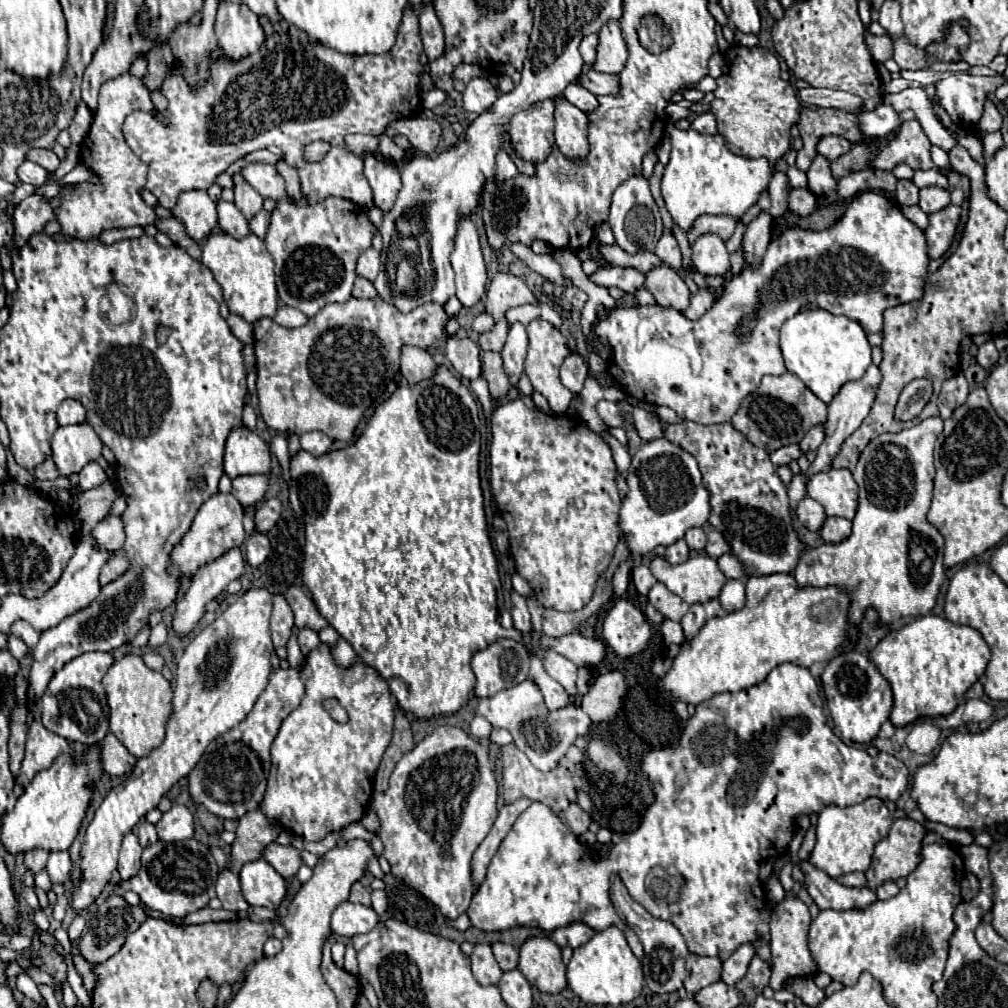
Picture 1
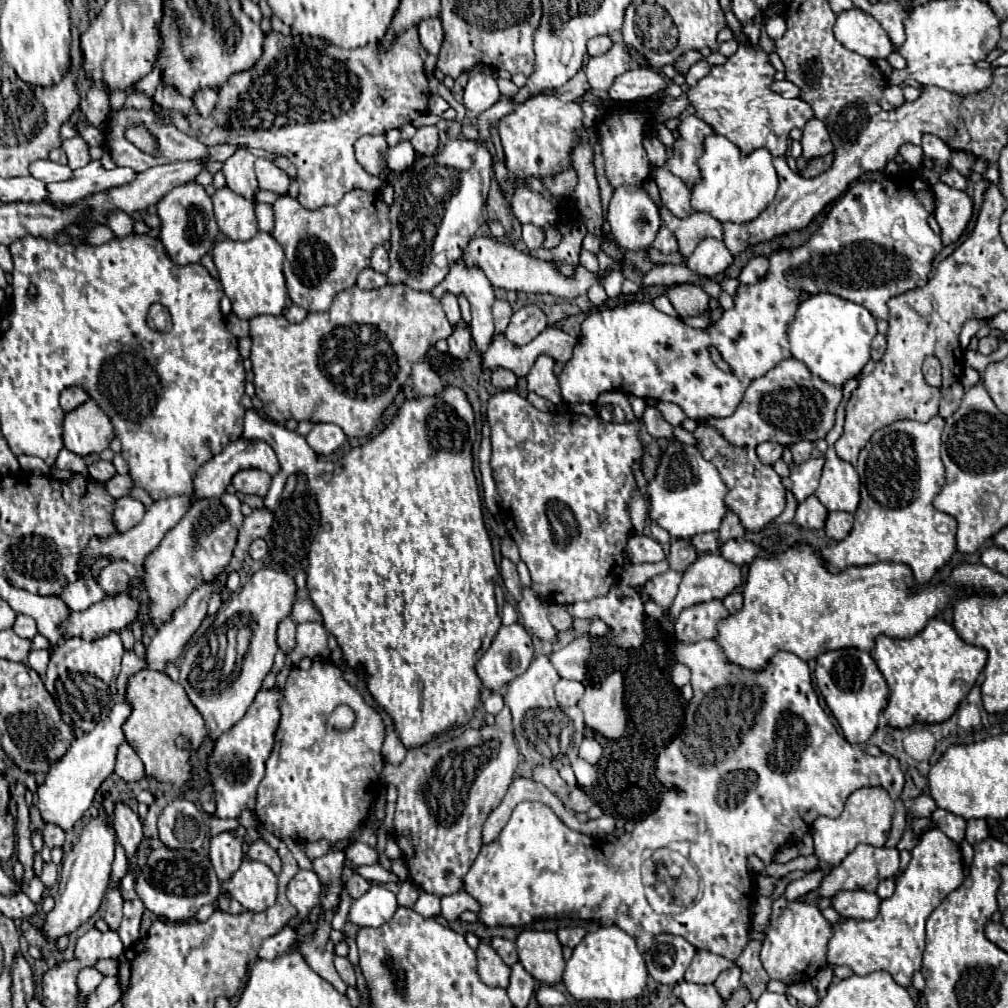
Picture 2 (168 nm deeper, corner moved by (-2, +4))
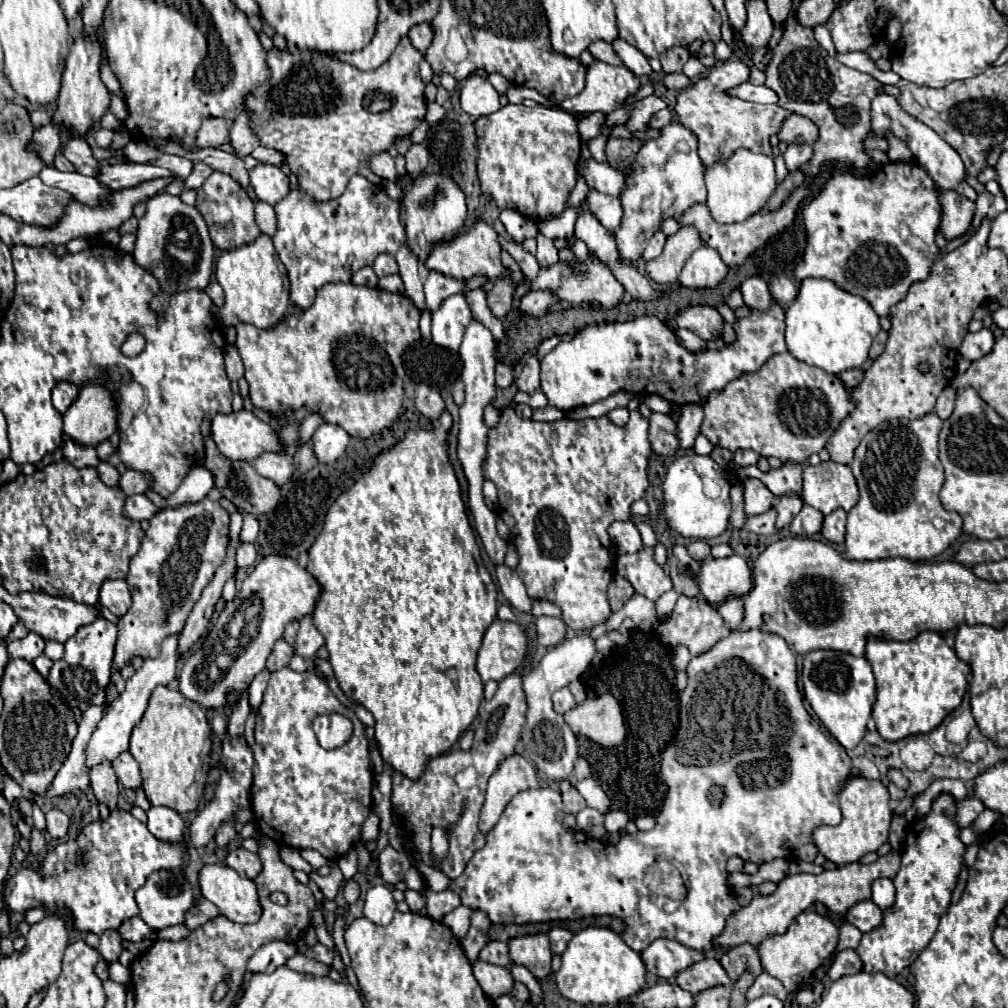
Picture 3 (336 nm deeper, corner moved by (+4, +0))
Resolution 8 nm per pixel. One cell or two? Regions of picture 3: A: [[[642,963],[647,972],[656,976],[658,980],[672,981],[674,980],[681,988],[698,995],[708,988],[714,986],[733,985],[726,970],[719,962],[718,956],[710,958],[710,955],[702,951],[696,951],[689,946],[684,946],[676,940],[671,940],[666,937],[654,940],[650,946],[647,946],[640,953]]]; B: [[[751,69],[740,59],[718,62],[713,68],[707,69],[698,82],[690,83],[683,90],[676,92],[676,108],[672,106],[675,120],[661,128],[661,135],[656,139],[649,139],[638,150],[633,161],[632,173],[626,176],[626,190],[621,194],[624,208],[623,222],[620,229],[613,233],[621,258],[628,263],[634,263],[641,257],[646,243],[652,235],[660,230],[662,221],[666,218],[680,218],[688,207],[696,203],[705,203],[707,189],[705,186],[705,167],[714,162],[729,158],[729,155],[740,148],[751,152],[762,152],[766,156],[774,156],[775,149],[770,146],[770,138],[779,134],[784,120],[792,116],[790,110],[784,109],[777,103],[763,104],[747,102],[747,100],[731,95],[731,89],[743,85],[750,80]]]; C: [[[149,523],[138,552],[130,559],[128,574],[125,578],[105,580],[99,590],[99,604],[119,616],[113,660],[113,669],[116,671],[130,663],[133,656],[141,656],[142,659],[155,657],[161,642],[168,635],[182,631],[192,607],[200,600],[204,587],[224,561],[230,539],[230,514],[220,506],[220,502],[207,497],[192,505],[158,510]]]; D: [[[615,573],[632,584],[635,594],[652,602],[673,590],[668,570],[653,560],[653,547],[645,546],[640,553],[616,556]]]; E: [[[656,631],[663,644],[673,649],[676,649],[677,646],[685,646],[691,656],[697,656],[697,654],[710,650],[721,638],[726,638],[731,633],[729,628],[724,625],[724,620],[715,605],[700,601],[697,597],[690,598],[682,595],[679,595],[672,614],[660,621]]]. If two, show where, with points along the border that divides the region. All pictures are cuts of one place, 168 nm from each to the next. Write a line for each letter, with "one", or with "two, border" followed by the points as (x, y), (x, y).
A: two, border (707, 955), (679, 971), (673, 977), (674, 979)
B: two, border (675, 119), (683, 123), (696, 136), (697, 154), (705, 166)
C: two, border (124, 579), (127, 581), (129, 588), (131, 604), (119, 617)
D: one
E: one

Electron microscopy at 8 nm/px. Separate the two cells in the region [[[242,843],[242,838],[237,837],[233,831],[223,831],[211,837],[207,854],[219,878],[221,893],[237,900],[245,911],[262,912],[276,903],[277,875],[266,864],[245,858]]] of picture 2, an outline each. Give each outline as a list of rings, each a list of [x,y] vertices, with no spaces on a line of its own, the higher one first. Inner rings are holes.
[[[223,831],[211,837],[207,854],[219,881],[230,878],[238,870],[244,858],[242,843],[242,838],[233,831]]]
[[[243,858],[230,878],[220,881],[221,893],[234,898],[245,911],[262,912],[277,900],[277,875],[262,862]]]

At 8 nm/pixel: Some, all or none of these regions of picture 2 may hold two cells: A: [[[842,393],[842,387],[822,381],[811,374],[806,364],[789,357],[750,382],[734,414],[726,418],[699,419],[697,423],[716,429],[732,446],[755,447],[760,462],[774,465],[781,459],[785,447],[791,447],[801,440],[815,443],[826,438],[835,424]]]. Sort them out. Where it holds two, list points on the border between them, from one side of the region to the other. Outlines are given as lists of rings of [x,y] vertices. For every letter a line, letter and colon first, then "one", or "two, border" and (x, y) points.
A: two, border (755, 447), (764, 441), (774, 441), (784, 447)

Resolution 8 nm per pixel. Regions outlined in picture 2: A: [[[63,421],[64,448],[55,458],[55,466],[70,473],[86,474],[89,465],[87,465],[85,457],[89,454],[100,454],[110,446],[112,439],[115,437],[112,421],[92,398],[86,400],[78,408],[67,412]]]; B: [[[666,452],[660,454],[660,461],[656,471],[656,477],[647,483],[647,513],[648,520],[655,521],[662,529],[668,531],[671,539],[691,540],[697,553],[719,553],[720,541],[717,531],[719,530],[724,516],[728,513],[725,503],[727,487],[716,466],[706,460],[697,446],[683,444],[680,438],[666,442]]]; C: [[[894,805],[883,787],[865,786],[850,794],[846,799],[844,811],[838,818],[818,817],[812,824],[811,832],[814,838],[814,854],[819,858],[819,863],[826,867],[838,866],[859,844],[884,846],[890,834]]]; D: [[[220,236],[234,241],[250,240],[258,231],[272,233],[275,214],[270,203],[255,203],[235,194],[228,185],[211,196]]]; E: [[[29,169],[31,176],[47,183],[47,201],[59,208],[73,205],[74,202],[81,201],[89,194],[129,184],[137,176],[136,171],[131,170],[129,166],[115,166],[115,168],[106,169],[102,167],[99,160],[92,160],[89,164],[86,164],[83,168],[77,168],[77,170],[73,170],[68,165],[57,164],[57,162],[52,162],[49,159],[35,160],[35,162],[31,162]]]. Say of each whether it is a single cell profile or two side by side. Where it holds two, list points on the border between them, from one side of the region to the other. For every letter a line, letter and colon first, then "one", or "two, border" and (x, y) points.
A: two, border (64, 447), (74, 453), (84, 457)
B: two, border (716, 533), (714, 531), (703, 531), (696, 533), (691, 539)
C: one
D: two, border (255, 203), (254, 213), (259, 230)
E: two, border (73, 170), (70, 179), (47, 183)

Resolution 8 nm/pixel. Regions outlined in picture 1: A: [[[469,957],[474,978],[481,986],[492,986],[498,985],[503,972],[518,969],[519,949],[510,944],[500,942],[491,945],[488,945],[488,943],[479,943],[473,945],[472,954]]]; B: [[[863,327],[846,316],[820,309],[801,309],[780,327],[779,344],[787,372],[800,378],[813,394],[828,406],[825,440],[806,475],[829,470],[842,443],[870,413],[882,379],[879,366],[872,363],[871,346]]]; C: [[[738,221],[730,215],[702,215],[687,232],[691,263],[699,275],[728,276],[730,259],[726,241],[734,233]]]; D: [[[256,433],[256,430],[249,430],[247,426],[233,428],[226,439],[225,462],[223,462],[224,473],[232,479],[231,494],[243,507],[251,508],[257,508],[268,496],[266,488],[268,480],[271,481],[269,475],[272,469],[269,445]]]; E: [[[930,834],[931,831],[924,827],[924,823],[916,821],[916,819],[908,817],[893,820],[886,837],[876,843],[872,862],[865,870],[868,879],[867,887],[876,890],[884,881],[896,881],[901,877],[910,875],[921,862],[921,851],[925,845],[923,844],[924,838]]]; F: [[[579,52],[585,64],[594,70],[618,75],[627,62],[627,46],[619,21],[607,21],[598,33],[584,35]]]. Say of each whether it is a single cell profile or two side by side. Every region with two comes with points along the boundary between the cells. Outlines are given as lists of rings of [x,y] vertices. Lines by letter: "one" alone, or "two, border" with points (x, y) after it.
A: two, border (491, 945), (495, 961), (502, 972)
B: two, border (872, 363), (859, 378), (847, 381), (826, 404)
C: two, border (725, 243), (715, 233), (704, 232), (692, 244)
D: two, border (268, 475), (266, 473), (249, 473), (238, 475), (232, 479)
E: one
F: two, border (597, 33), (595, 50), (593, 66)

